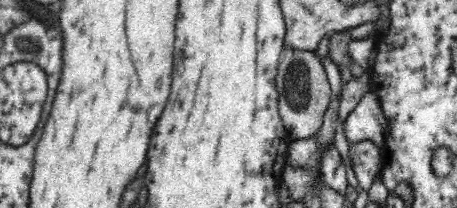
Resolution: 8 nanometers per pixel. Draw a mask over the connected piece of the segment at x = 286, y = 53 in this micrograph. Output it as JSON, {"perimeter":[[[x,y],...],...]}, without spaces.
{"perimeter":[[[286,46],[280,56],[276,84],[279,92],[279,113],[292,139],[313,137],[322,128],[324,115],[333,100],[325,68],[316,51]]]}

